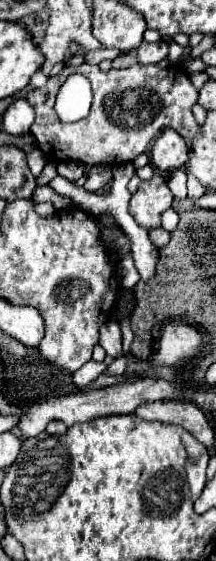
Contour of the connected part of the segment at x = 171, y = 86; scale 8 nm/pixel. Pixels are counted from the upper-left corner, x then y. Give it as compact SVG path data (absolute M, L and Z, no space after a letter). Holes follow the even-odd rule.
M87 62L81 66L65 66L57 76L51 76L43 88L31 90L27 100L35 110L31 134L51 162L75 160L85 166L125 164L143 154L161 128L173 128L185 140L193 140L199 134L199 124L191 114L191 108L197 102L197 90L179 64L169 68L159 68L157 64L133 64L123 70L111 68L109 72ZM71 74L89 78L93 86L93 106L89 116L81 122L65 124L53 112L53 106L61 84Z

